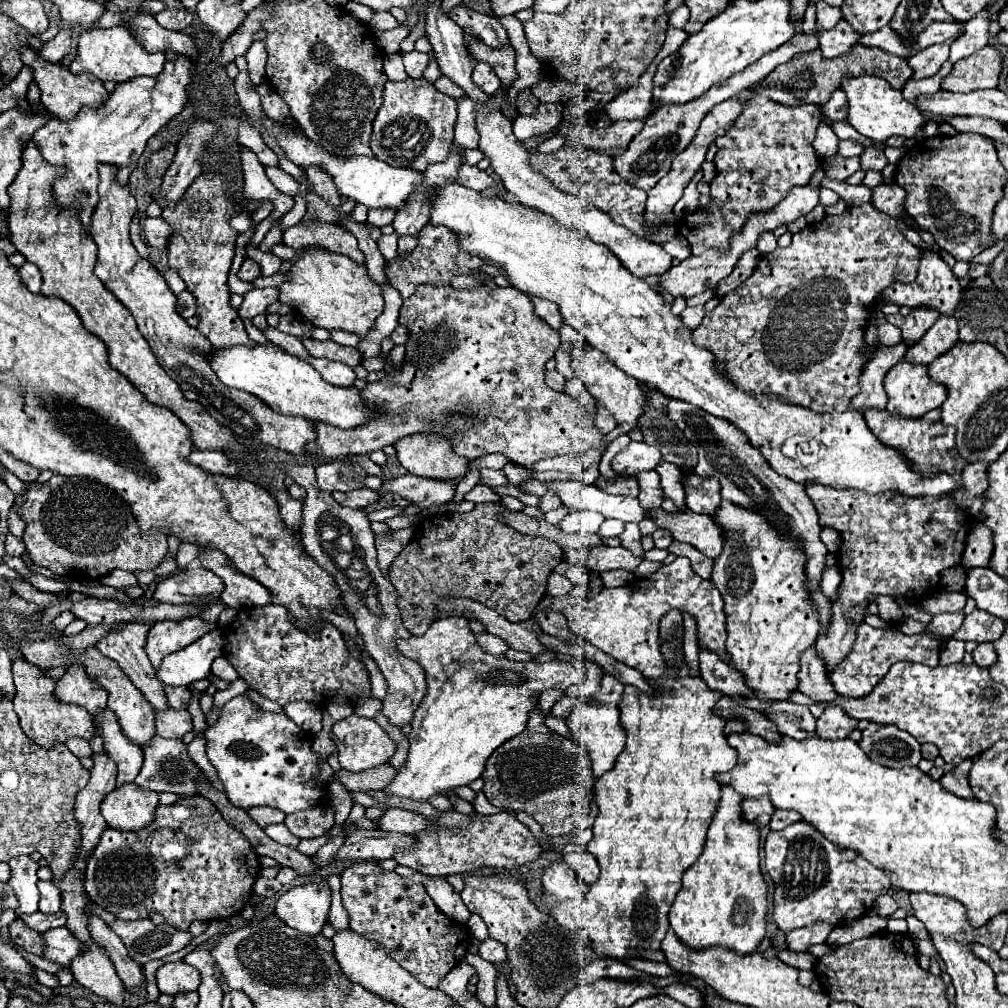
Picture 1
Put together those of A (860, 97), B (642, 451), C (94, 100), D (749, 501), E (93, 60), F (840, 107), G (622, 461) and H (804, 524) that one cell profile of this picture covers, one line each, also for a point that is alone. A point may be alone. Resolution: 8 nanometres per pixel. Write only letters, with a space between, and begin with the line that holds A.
A
B G
C
D H
E
F

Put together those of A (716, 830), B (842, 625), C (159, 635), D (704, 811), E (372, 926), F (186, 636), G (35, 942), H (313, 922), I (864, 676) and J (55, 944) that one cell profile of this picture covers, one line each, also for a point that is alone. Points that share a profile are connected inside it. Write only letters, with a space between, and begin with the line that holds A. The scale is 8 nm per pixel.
A
B
C F
D
E
G
H
I
J

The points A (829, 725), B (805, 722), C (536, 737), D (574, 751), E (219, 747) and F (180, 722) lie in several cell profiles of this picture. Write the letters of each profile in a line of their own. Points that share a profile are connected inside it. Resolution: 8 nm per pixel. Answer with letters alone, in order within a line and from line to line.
A
B
C D
E
F

